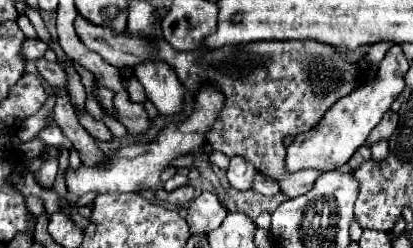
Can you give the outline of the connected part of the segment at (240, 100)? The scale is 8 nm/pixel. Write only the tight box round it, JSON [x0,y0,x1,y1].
[75,16,377,198]

